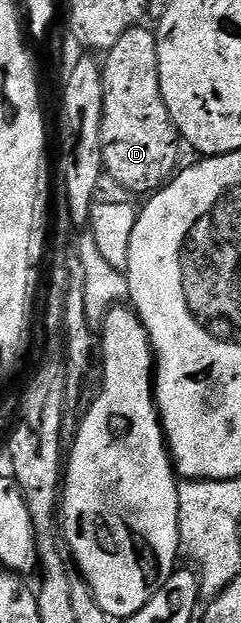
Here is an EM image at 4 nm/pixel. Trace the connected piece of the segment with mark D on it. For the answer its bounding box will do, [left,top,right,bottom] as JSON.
[102,27,183,195]

